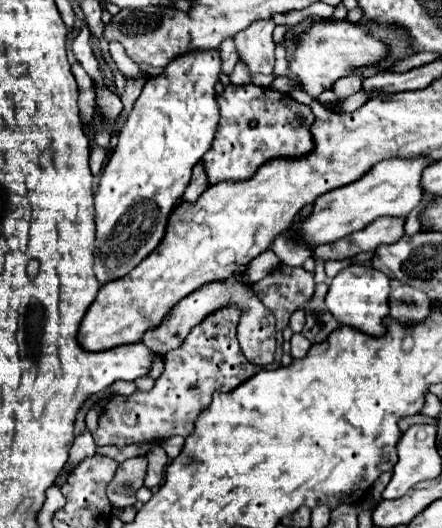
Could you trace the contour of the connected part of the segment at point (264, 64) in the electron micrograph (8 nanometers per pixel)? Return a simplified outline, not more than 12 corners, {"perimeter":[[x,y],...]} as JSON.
{"perimeter":[[258,19],[234,35],[252,73],[274,73],[272,19]]}

